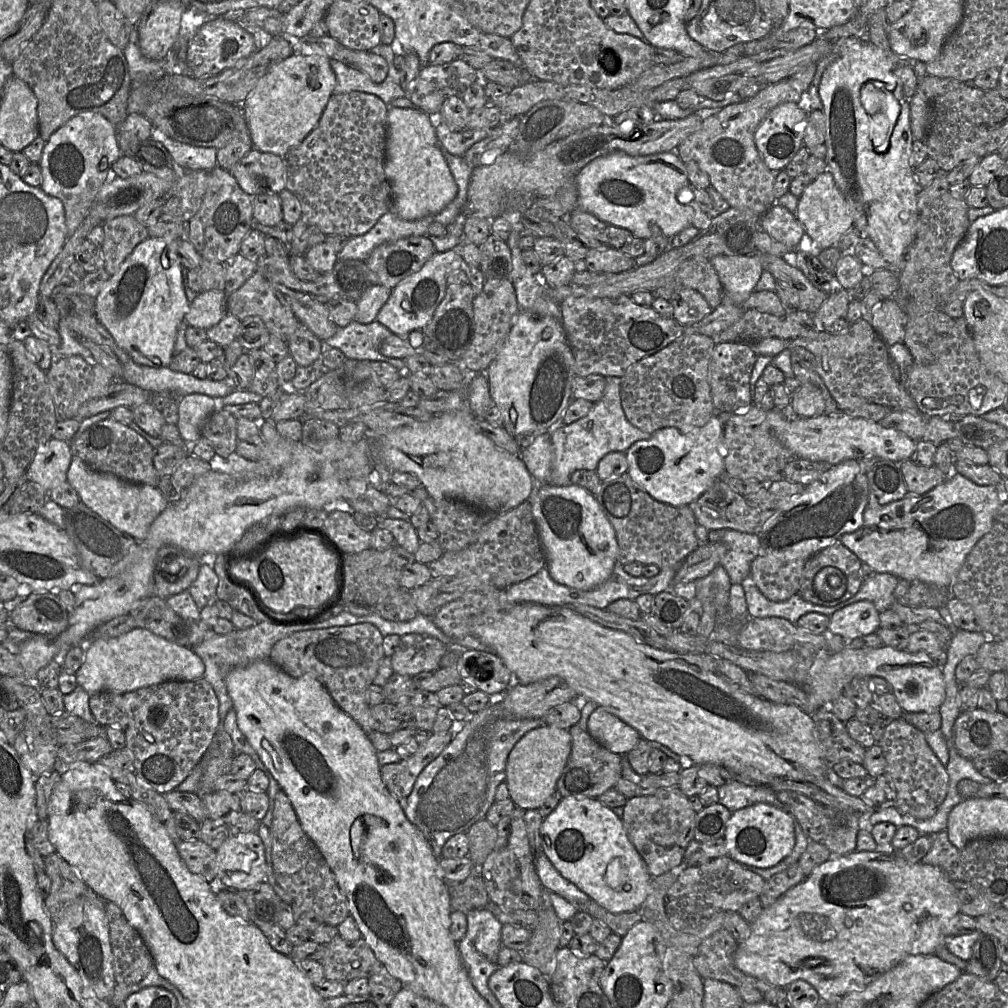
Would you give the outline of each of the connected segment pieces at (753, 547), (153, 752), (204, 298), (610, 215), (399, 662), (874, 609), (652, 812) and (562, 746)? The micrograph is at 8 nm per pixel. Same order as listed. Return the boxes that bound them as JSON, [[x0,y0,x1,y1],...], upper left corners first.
[[720,529,760,584],[89,677,219,795],[185,290,228,329],[576,151,695,240],[391,634,448,677],[827,600,881,641],[621,787,696,877],[506,724,572,809]]

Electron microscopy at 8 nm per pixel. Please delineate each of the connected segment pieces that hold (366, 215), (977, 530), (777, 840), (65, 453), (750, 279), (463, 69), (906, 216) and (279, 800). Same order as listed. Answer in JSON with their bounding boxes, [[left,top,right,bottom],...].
[[283,91,392,238],[840,471,1004,590],[724,803,795,868],[27,438,71,491],[710,253,764,305],[409,58,482,115],[819,40,923,275],[271,789,350,927]]

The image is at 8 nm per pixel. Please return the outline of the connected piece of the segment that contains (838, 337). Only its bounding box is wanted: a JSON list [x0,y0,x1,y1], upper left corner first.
[788,318,919,422]

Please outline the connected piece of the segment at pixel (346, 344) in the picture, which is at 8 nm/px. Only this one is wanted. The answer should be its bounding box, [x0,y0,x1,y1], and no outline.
[323,320,411,376]

